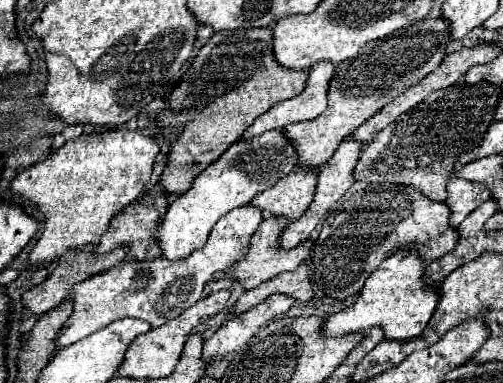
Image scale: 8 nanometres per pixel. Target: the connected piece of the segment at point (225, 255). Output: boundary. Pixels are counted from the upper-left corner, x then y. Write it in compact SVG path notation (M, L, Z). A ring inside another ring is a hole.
M238 207L226 213L214 227L202 249L196 249L182 261L166 261L162 257L154 261L140 261L138 265L130 265L130 261L122 261L118 267L94 275L72 289L72 315L66 325L54 339L56 351L62 351L76 343L78 339L88 337L102 327L108 327L112 321L132 317L150 323L152 327L160 327L180 313L184 313L190 305L194 305L202 293L204 283L212 279L212 273L224 271L234 261L238 261L246 249L252 233L262 223L262 213L256 207Z

